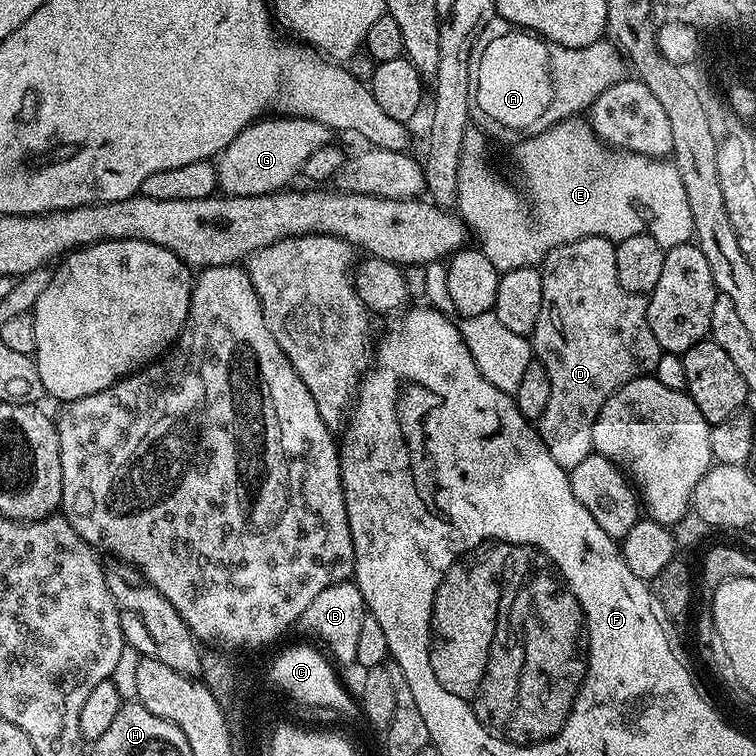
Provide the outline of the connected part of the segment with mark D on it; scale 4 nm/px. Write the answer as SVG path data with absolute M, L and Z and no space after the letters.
M591 236L590 238L578 238L578 242L566 242L562 246L552 248L543 260L540 277L542 278L542 314L538 314L538 326L534 326L530 339L535 359L544 364L546 374L550 374L550 402L546 406L546 414L542 414L542 418L538 421L538 431L540 441L544 443L546 450L550 450L550 458L554 458L554 462L558 462L558 466L571 470L574 466L578 466L578 462L582 462L582 458L593 455L594 422L604 403L626 382L636 379L637 376L655 373L662 350L658 346L658 338L654 338L654 330L650 330L647 299L639 292L626 291L618 282L616 244L613 241Z

